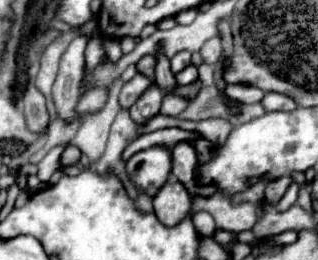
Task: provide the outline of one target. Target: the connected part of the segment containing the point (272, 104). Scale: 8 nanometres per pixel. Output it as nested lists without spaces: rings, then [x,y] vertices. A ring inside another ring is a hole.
[[[267,92],[265,98],[261,100],[261,104],[267,112],[271,112],[271,110],[295,110],[297,108],[295,100],[291,100],[285,94],[277,94],[277,92]]]

